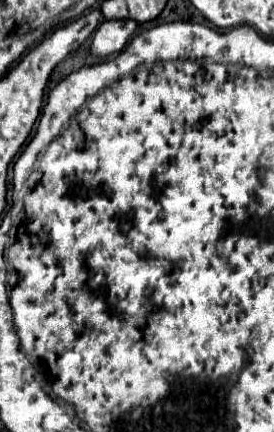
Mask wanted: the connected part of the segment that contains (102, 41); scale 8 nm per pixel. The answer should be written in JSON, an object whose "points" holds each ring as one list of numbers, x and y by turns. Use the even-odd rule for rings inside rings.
{"points":[[134,19,102,21,92,39,92,53,96,57,120,53,136,29,138,29,138,21,134,21]]}

